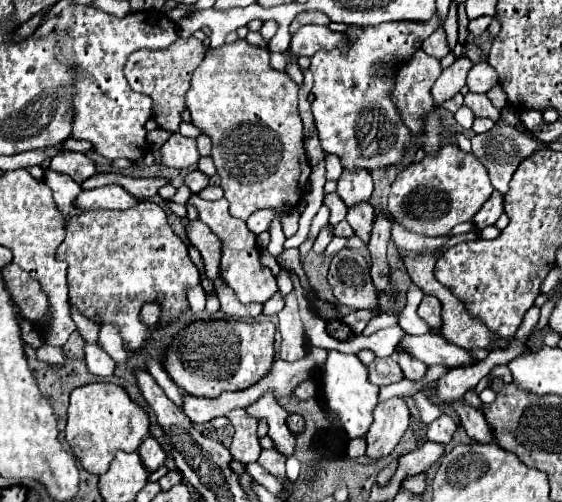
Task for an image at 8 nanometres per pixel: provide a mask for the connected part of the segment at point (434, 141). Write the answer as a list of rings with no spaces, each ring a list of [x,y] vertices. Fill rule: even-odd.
[[[433,17],[427,23],[415,23],[415,21],[393,21],[393,23],[381,23],[377,27],[349,27],[343,35],[349,41],[347,49],[333,49],[333,51],[317,51],[311,57],[311,71],[315,75],[313,83],[313,95],[315,101],[311,103],[317,133],[321,147],[327,155],[337,155],[343,169],[347,171],[375,171],[375,169],[387,169],[391,165],[399,165],[411,145],[417,145],[425,151],[425,155],[437,155],[443,147],[443,125],[441,115],[437,111],[431,111],[423,117],[421,131],[413,137],[411,131],[405,127],[401,113],[397,105],[391,101],[393,91],[393,79],[395,71],[401,63],[407,63],[417,49],[421,49],[421,43],[437,29],[439,21]]]

